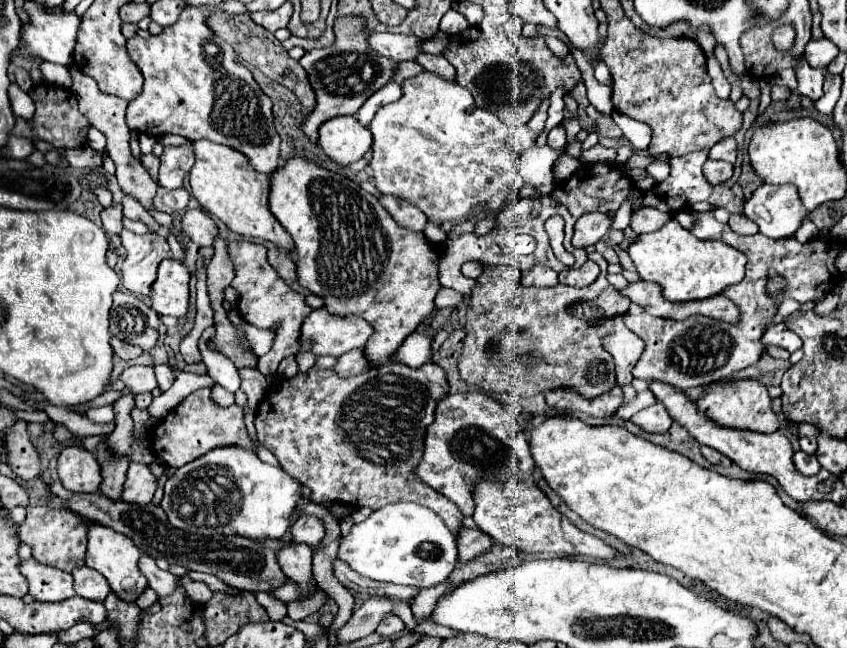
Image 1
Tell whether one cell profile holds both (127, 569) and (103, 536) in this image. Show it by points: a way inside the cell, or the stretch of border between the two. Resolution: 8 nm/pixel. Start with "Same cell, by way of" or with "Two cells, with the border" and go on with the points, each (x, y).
Same cell, by way of (107, 555)

